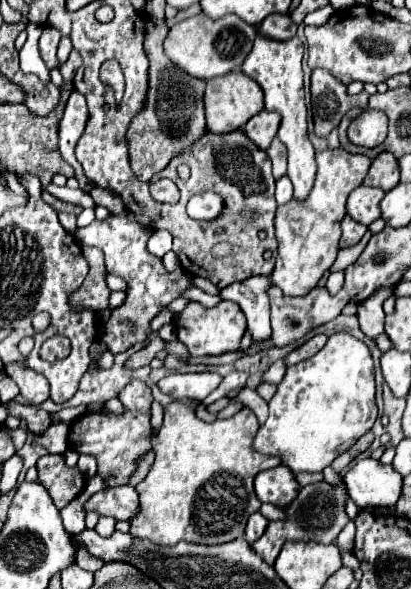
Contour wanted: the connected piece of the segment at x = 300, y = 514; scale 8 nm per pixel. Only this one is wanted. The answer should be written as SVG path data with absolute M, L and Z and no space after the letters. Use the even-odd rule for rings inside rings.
M326 481L322 483L314 483L314 485L306 485L300 489L298 497L292 501L292 505L286 509L288 519L286 521L270 521L270 525L266 527L264 535L252 543L250 547L254 549L256 555L260 555L268 565L274 565L282 545L286 541L318 541L318 543L334 543L334 539L338 537L338 533L342 531L342 527L348 523L344 505L346 505L346 487L344 485L328 485Z

